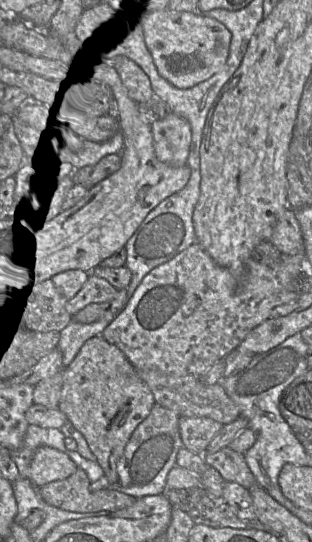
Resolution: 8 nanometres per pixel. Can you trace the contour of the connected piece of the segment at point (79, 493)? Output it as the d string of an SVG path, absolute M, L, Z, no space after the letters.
M78 468L70 477L48 483L38 489L41 498L49 505L61 510L90 513L115 511L132 506L136 498L117 489L91 491L84 470Z

